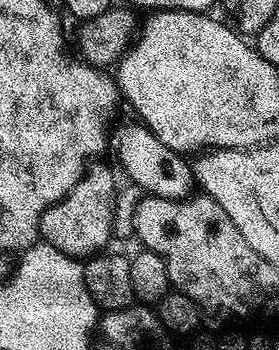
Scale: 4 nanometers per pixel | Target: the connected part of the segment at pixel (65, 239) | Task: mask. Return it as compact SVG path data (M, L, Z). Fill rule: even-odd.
M94 162L87 167L86 172L68 190L60 202L48 206L40 218L38 235L45 243L56 246L64 254L75 258L89 258L97 256L102 248L114 236L114 211L116 210L116 183L114 184L114 172L105 168L102 162Z

